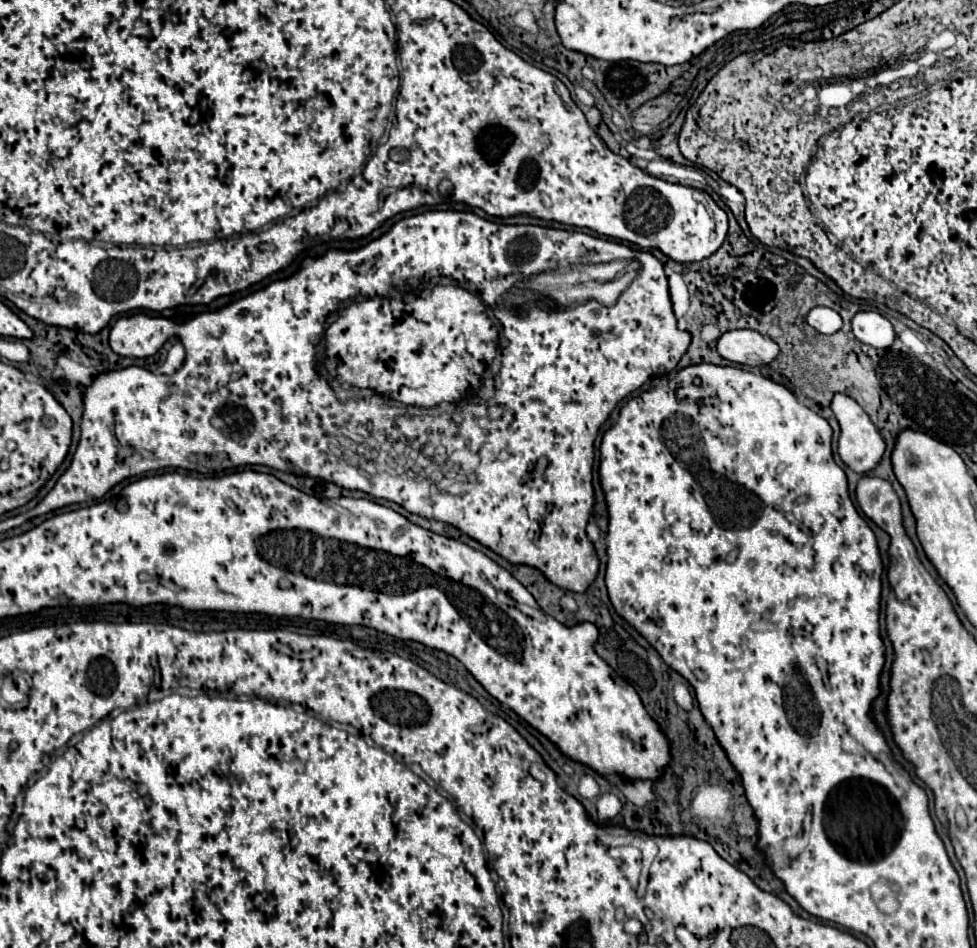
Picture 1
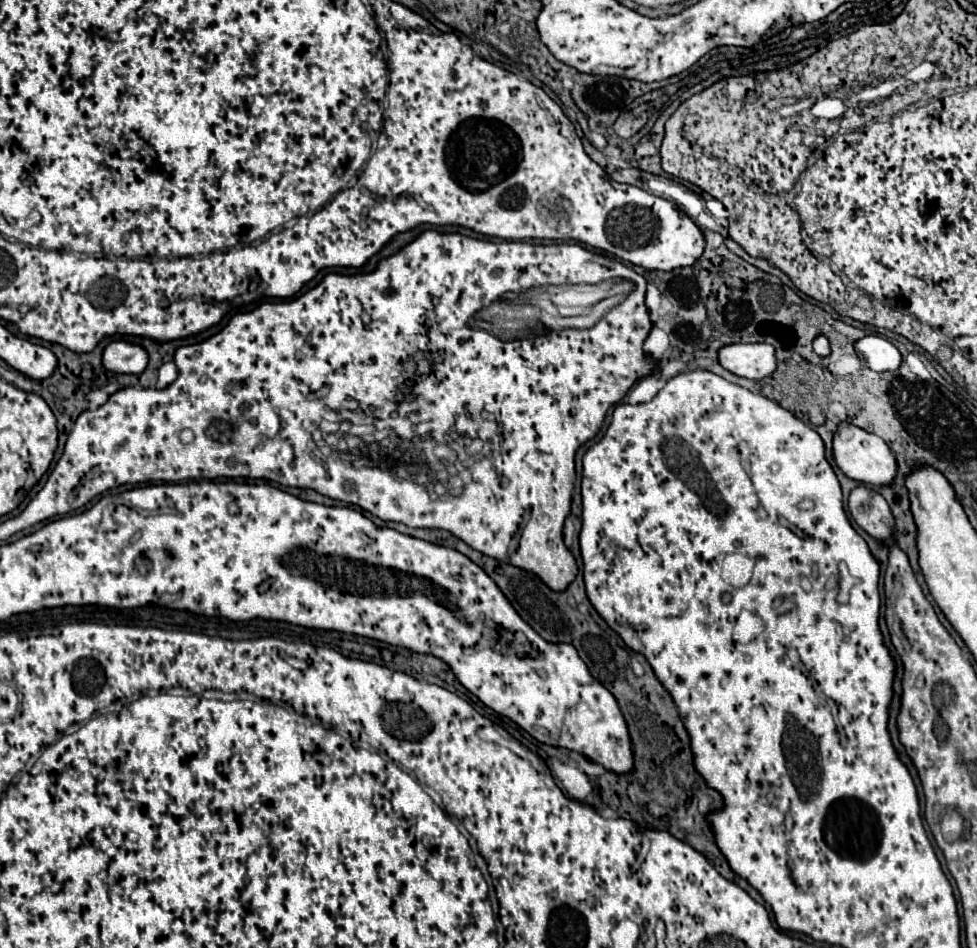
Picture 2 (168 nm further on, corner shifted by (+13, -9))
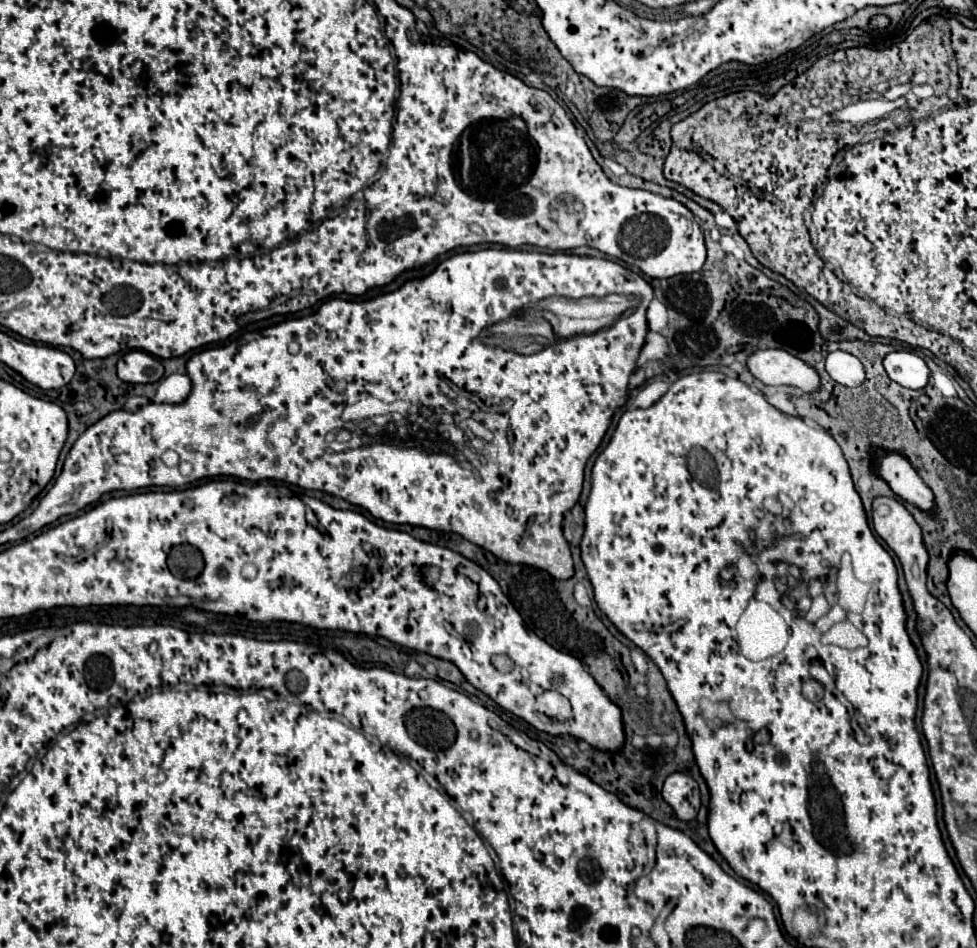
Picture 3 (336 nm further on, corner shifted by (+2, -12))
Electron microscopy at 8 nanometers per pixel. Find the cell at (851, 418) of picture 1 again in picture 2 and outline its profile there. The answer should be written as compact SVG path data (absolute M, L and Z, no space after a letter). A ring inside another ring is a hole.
M841 423L835 433L833 457L839 465L839 469L847 477L861 481L861 483L869 483L869 485L877 485L877 487L891 485L897 475L897 461L895 461L893 451L887 447L887 443L881 437L877 437L869 431L863 431L855 425L849 425L849 423Z

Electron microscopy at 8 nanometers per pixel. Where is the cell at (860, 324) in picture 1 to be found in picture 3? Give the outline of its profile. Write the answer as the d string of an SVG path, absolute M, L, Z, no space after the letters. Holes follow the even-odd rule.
M894 350L894 352L886 354L882 364L884 364L884 370L888 372L890 380L894 380L906 388L920 390L928 384L930 370L928 370L926 362L910 350Z

